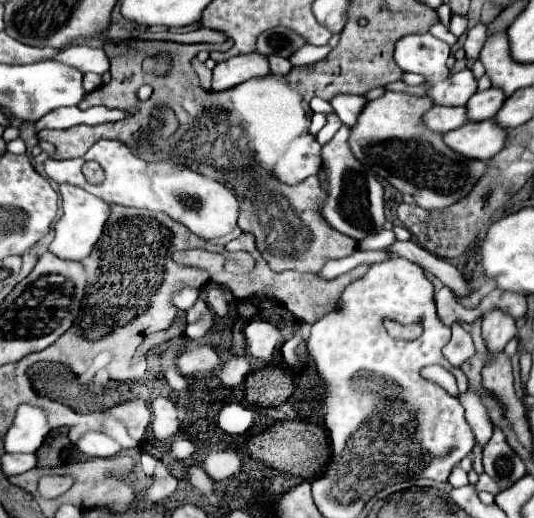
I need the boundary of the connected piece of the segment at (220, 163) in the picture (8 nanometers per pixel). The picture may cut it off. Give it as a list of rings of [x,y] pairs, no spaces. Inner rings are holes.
[[[138,41],[134,45],[124,45],[124,43],[114,43],[114,45],[106,45],[104,51],[110,59],[110,73],[112,73],[112,81],[102,85],[100,89],[86,93],[84,99],[78,103],[78,109],[88,109],[94,105],[104,105],[110,109],[132,109],[136,111],[134,117],[128,117],[124,121],[116,121],[116,123],[102,123],[102,125],[76,125],[70,129],[62,129],[62,131],[50,131],[44,129],[40,131],[40,139],[42,141],[50,141],[52,145],[56,145],[56,157],[58,159],[74,159],[74,157],[84,157],[84,153],[100,139],[120,139],[126,145],[130,145],[130,149],[134,149],[134,153],[146,161],[174,161],[186,167],[192,167],[198,173],[204,173],[216,181],[222,181],[226,187],[234,187],[234,195],[240,201],[240,217],[238,217],[238,227],[244,233],[252,233],[256,237],[256,249],[260,251],[260,255],[268,261],[272,271],[284,271],[284,269],[314,269],[314,265],[324,265],[328,259],[342,259],[348,257],[350,253],[354,253],[356,249],[356,241],[352,241],[350,237],[344,237],[342,233],[334,233],[334,229],[328,229],[328,225],[324,225],[324,221],[320,221],[320,213],[316,213],[316,209],[320,207],[320,201],[324,201],[324,193],[320,189],[320,179],[318,177],[308,177],[302,183],[290,187],[284,185],[280,181],[276,181],[274,177],[268,177],[268,169],[262,169],[260,165],[254,163],[254,153],[248,149],[248,141],[244,141],[244,137],[240,137],[240,129],[238,129],[238,121],[236,121],[236,113],[232,113],[232,93],[228,91],[204,91],[198,83],[198,75],[194,73],[190,61],[194,57],[194,53],[202,51],[202,49],[212,49],[216,45],[206,45],[206,43],[196,43],[196,45],[182,45],[182,43],[170,43],[170,41]],[[152,51],[172,51],[174,53],[174,67],[168,75],[164,77],[154,77],[142,71],[142,59],[146,55],[150,55]],[[144,83],[150,83],[154,93],[148,101],[138,103],[136,101],[136,89]],[[164,103],[170,109],[176,111],[178,119],[180,119],[180,127],[178,131],[170,137],[170,139],[160,139],[158,135],[158,125],[150,121],[150,111],[154,105]]]

